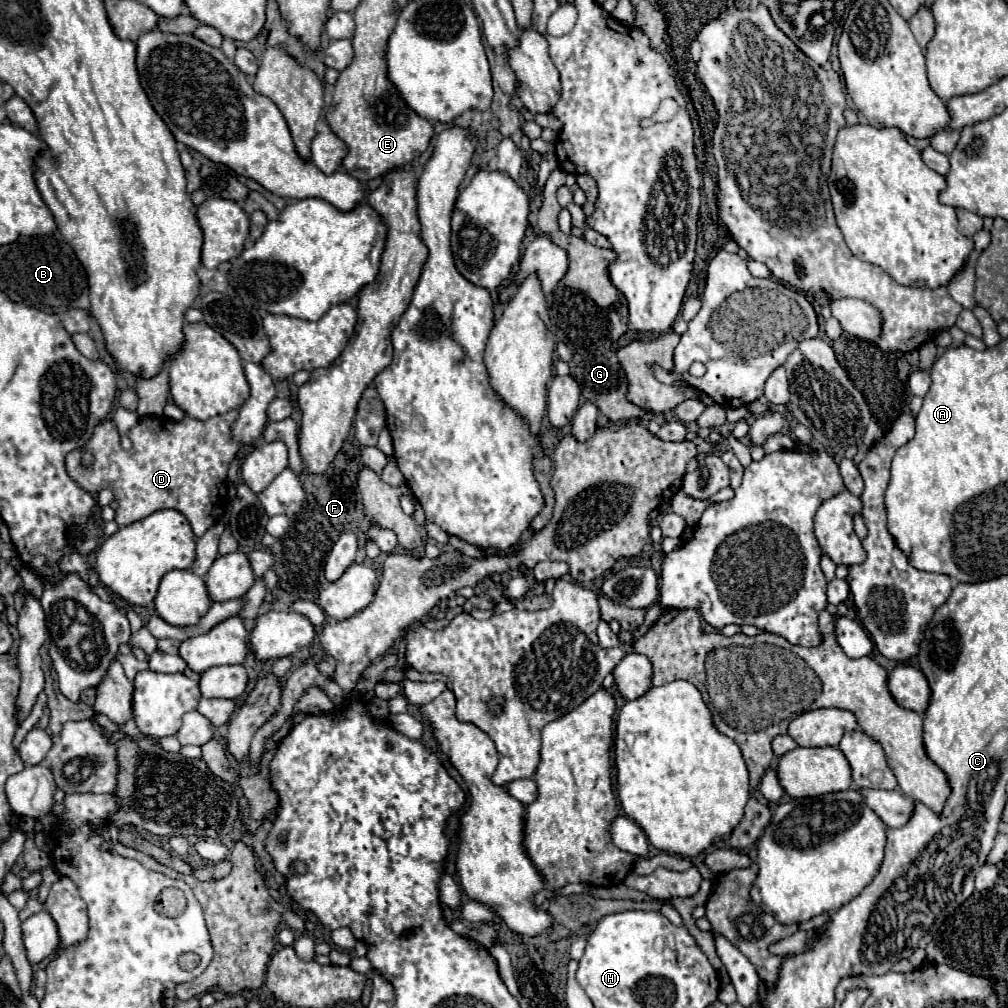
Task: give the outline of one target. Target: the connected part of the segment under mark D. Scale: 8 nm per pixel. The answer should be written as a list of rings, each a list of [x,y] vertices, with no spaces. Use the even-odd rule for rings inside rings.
[[[232,409],[208,421],[198,421],[188,415],[182,421],[172,421],[164,415],[142,417],[128,431],[132,441],[128,451],[120,447],[116,423],[112,419],[104,419],[94,427],[94,433],[84,447],[66,455],[66,471],[90,495],[96,495],[102,489],[112,489],[118,503],[114,521],[120,527],[140,521],[156,509],[176,509],[190,521],[192,533],[202,537],[216,521],[220,521],[228,505],[228,465],[242,449],[242,445],[232,439],[232,423],[236,421],[236,415],[238,411]],[[82,451],[90,451],[94,455],[94,465],[90,469],[80,465]]]

